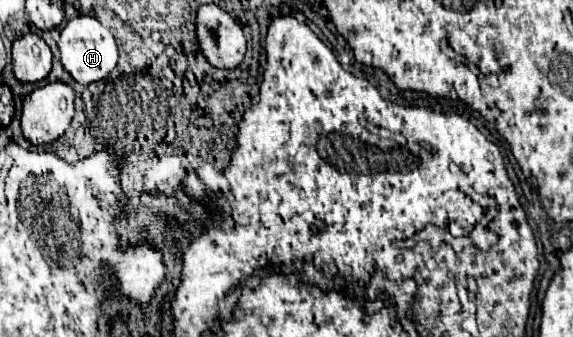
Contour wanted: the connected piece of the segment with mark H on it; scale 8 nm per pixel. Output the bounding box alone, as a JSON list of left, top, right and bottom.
[58,16,118,86]

